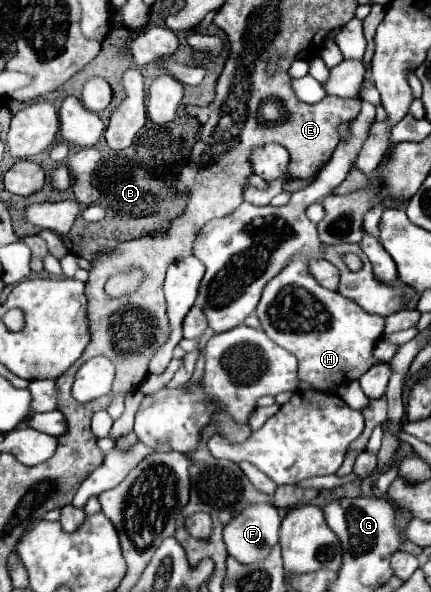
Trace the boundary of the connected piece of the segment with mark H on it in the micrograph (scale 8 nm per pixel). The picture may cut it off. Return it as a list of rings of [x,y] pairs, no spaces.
[[[302,258],[290,262],[262,290],[256,314],[262,330],[298,360],[298,378],[318,390],[334,390],[346,380],[358,380],[378,362],[372,356],[376,340],[382,336],[384,318],[366,314],[358,304],[338,292],[322,288],[302,264]]]

